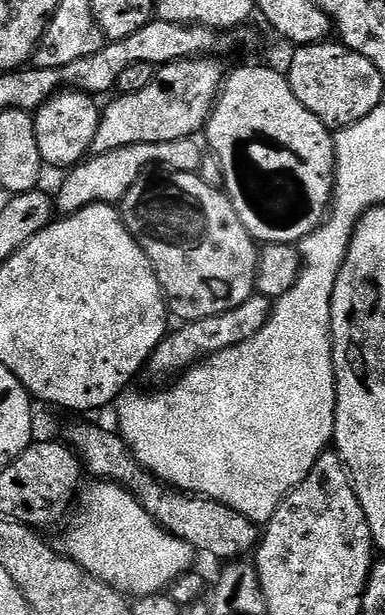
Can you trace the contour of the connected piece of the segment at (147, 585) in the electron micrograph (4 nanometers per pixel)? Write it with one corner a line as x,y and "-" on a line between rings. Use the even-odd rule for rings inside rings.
97,481
87,489
80,494
81,510
72,514
73,526
69,529
67,556
79,568
86,569
92,577
98,577
118,593
133,599
168,590
182,573
188,573
194,568
195,550
186,541
171,535
163,526
158,525
157,520
147,515
145,508
122,485

